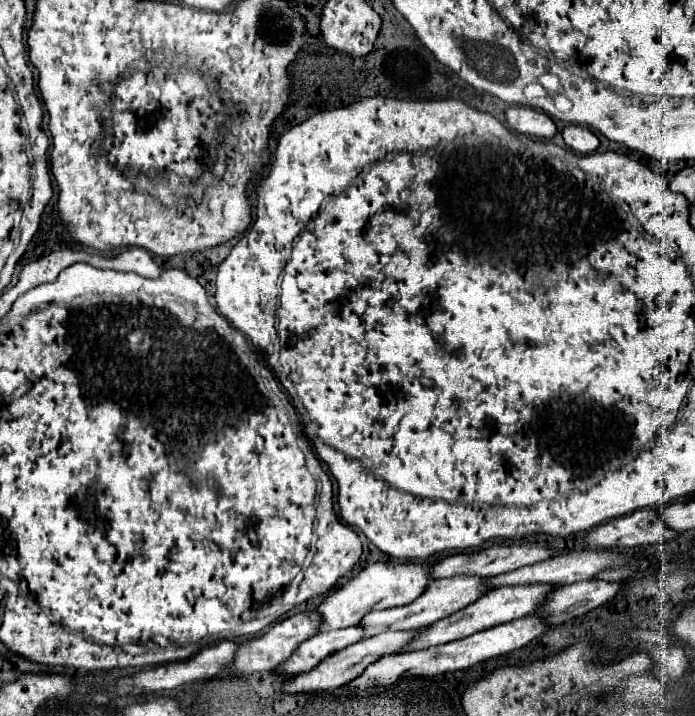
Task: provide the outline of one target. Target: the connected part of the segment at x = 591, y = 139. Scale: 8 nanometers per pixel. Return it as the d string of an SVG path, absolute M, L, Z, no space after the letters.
M566 126L562 130L566 146L570 146L574 152L590 154L598 148L598 138L586 128L586 126Z

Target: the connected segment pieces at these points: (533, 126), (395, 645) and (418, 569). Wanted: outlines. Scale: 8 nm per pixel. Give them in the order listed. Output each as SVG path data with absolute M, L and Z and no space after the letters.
M510 106L506 110L506 122L520 134L536 136L536 138L550 138L556 134L554 120L534 108L524 106Z
M388 630L382 634L376 634L372 638L364 638L336 654L332 654L330 658L326 658L324 662L320 662L314 670L298 674L296 678L292 678L286 684L286 692L304 692L304 690L332 690L338 686L344 686L348 682L352 682L356 678L356 674L362 674L372 662L388 656L388 654L396 654L398 650L402 650L404 646L408 646L408 642L412 642L412 638L416 638L416 634L420 634L422 630Z
M376 562L366 566L358 576L350 578L348 582L344 582L338 590L334 590L316 610L322 614L324 624L322 624L322 632L328 630L338 630L338 628L348 628L358 624L368 612L374 610L386 610L386 608L396 608L396 606L404 606L408 602L414 602L424 590L426 586L432 582L432 566L434 562L426 562L426 564L392 564L392 562Z

